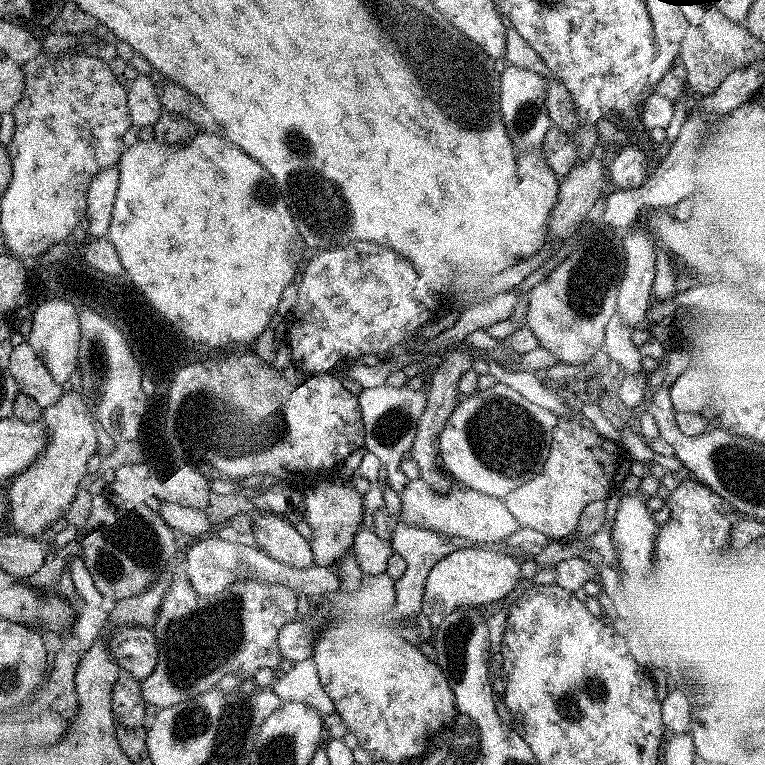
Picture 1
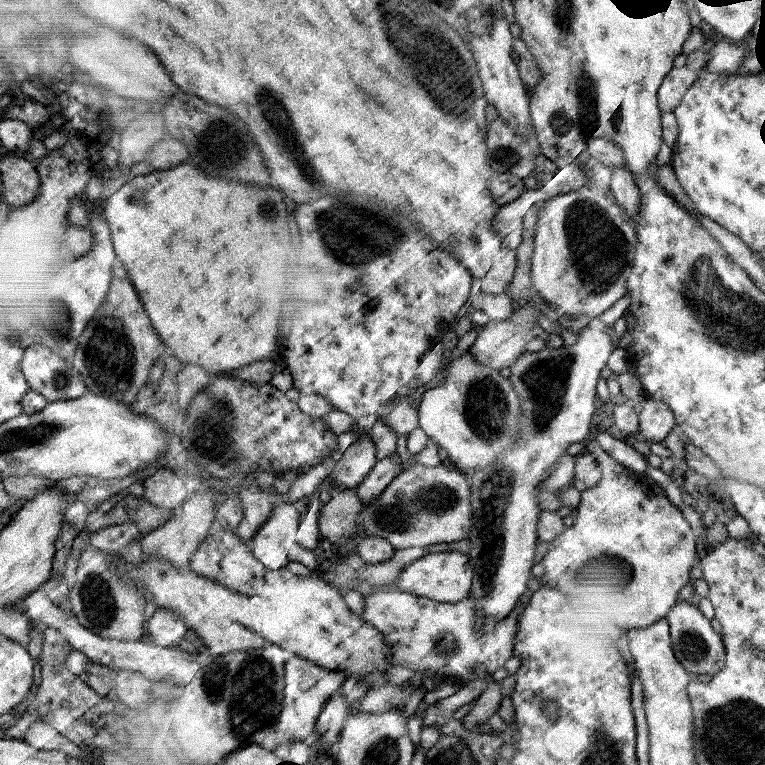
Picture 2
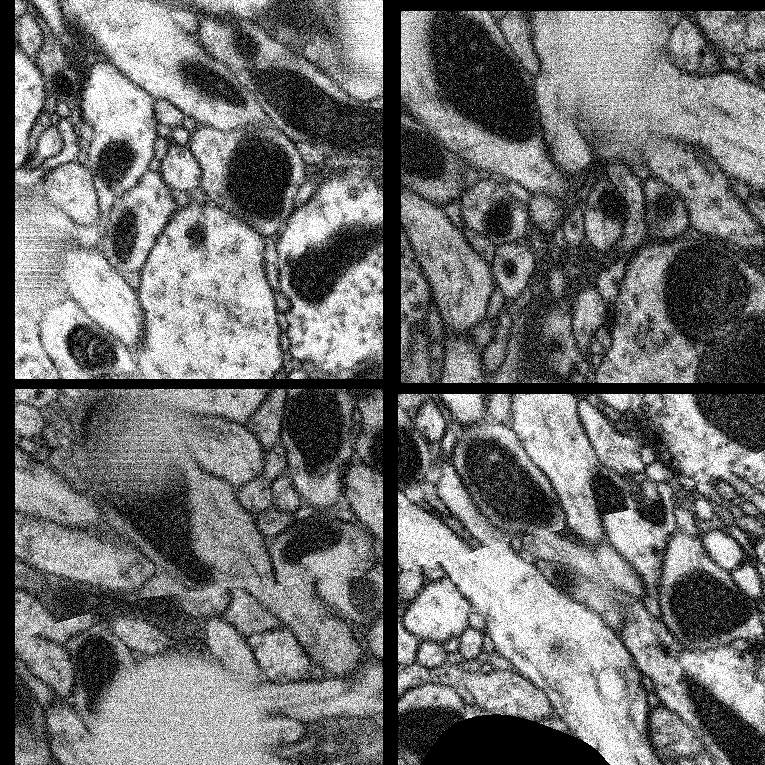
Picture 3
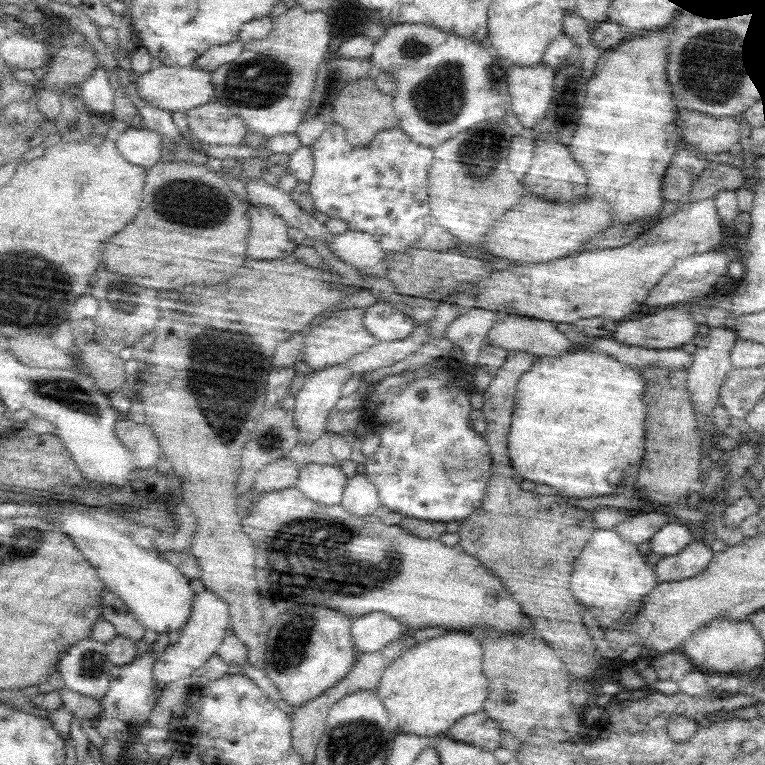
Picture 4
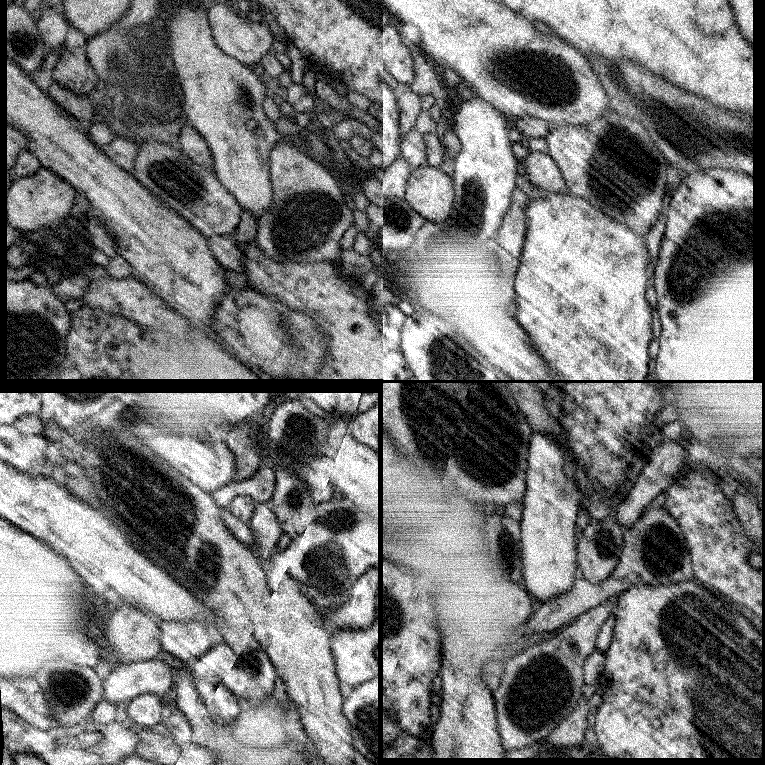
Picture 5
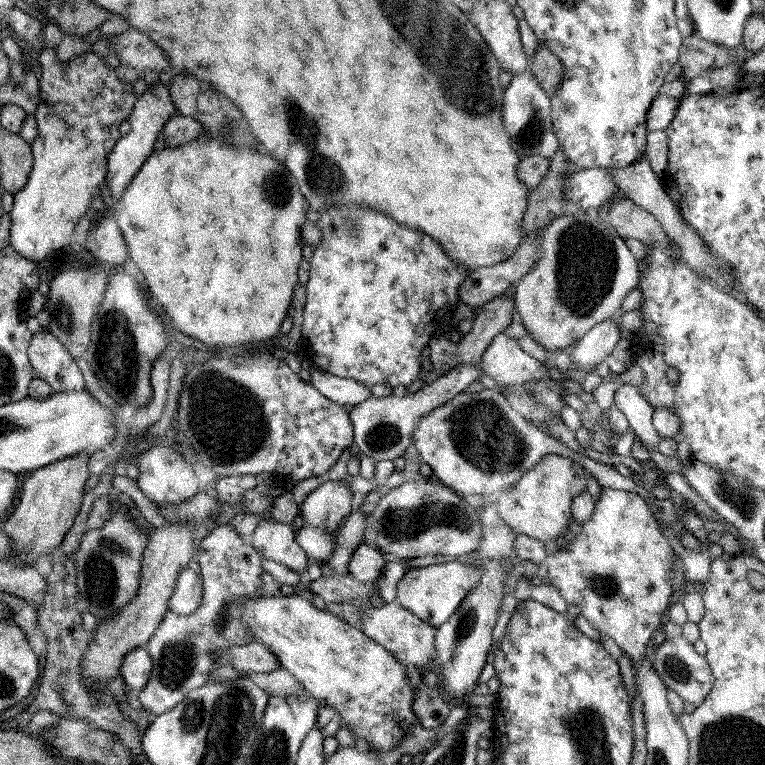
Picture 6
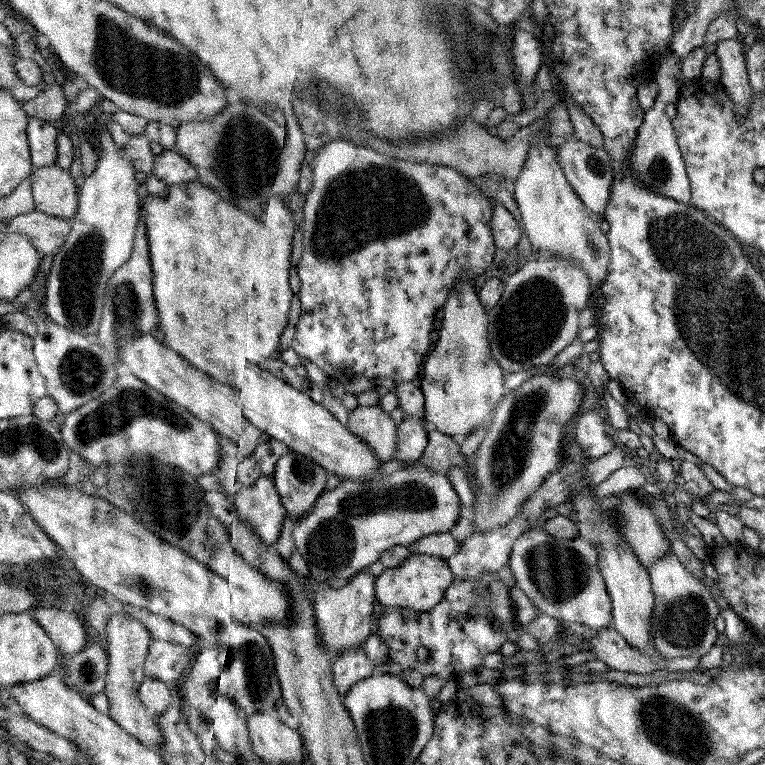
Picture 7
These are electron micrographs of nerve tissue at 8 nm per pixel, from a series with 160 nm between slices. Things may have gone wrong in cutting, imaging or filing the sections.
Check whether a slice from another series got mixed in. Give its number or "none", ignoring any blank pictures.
4

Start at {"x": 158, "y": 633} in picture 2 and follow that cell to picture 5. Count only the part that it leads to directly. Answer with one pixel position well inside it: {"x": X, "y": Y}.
{"x": 128, "y": 681}

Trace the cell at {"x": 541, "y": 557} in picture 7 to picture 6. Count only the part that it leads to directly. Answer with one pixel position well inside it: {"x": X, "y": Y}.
{"x": 620, "y": 573}

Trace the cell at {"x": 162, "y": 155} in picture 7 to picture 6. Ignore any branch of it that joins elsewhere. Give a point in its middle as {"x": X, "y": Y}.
{"x": 184, "y": 129}

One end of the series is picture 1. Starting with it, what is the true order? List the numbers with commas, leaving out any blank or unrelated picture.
1, 6, 2, 7, 5, 3

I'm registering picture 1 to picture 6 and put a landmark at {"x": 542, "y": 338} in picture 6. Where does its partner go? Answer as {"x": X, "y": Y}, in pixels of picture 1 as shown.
{"x": 554, "y": 328}

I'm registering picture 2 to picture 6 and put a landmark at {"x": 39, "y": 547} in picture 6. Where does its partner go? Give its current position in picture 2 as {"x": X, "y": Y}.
{"x": 29, "y": 562}

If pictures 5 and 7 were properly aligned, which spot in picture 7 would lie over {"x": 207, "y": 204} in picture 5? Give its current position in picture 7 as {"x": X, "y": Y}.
{"x": 579, "y": 589}

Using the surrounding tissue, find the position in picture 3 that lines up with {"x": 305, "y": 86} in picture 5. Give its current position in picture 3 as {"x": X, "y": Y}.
{"x": 708, "y": 492}

